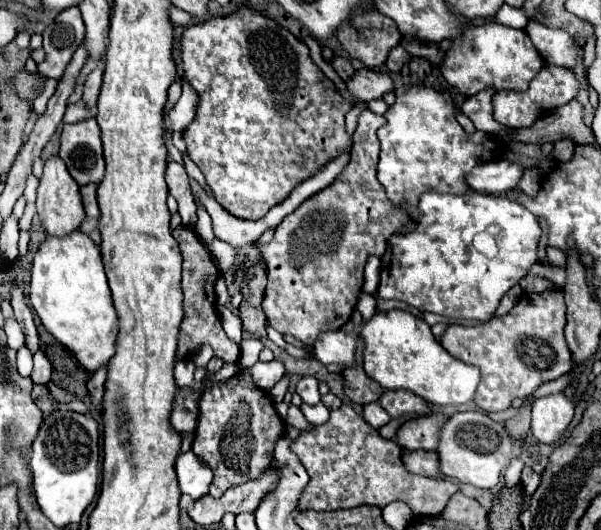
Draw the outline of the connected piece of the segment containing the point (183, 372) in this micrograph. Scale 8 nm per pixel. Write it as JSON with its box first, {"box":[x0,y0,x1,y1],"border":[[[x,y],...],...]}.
{"box":[175,359,201,391],"border":[[[189,359],[177,361],[177,365],[175,365],[175,381],[177,381],[177,385],[179,385],[179,387],[191,387],[193,391],[199,391],[201,383],[195,381],[193,371],[195,371],[193,361],[189,361]]]}

